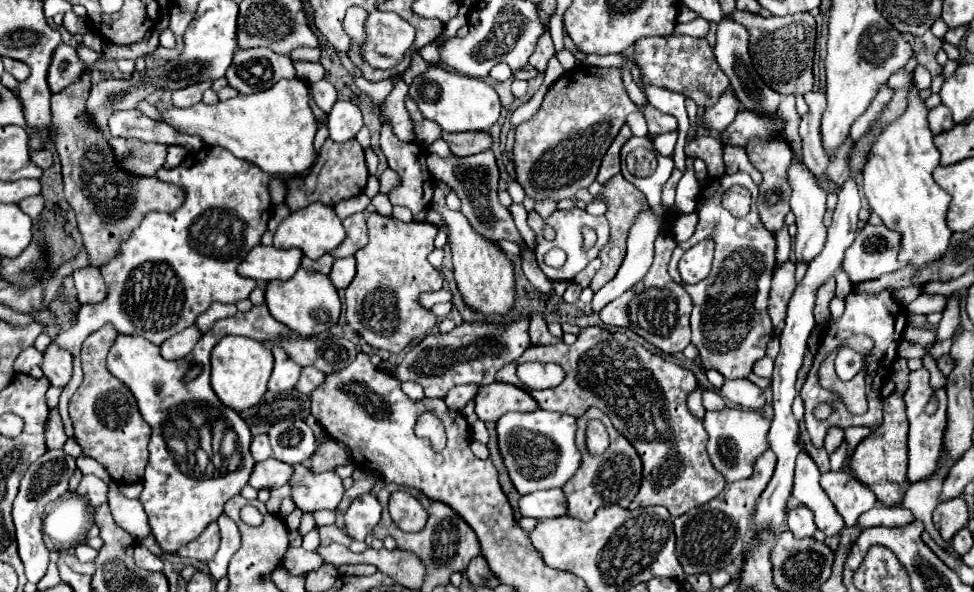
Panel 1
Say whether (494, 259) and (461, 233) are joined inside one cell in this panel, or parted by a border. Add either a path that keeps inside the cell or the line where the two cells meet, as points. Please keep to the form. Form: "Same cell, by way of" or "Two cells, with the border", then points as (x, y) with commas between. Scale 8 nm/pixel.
Same cell, by way of (480, 245)

